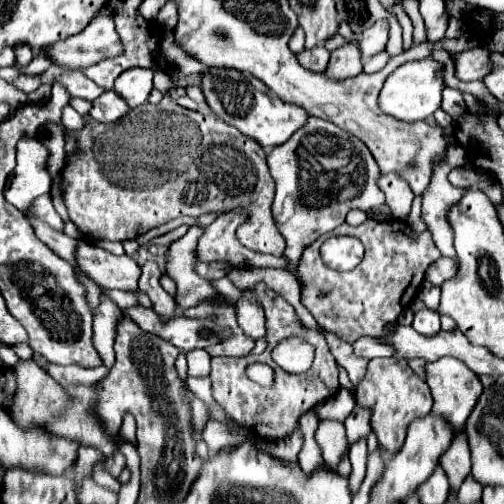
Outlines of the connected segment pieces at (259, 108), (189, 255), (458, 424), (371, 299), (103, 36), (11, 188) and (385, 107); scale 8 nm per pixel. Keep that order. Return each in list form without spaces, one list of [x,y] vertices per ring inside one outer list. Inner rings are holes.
[[[234,68],[206,70],[202,74],[200,88],[206,98],[206,104],[220,120],[238,128],[242,134],[254,138],[264,148],[274,148],[278,144],[284,144],[308,120],[308,114],[302,108],[294,104],[286,104],[278,96],[266,96],[258,92],[250,84],[250,78],[244,72],[238,72]]]
[[[192,226],[182,238],[174,240],[164,252],[166,274],[178,284],[176,304],[180,308],[196,306],[218,294],[212,282],[196,272],[196,264],[198,264],[196,246],[202,234],[204,234],[202,228]]]
[[[444,356],[444,360],[436,360],[436,364],[426,364],[426,374],[428,374],[428,386],[432,390],[432,398],[434,398],[432,414],[442,416],[454,428],[456,434],[462,432],[468,416],[472,414],[484,390],[480,378],[470,368],[466,368],[466,364],[460,364],[460,360],[452,360],[450,356]]]
[[[366,220],[360,226],[350,226],[344,222],[338,230],[334,230],[334,234],[348,234],[358,238],[366,250],[364,258],[354,270],[338,272],[328,268],[320,256],[320,246],[332,234],[322,236],[310,244],[300,258],[298,276],[308,290],[318,294],[324,292],[326,298],[322,298],[322,306],[314,306],[314,298],[302,298],[302,306],[310,310],[322,328],[332,330],[348,344],[356,342],[360,336],[380,336],[380,332],[384,332],[384,324],[396,322],[406,306],[414,300],[424,280],[426,268],[442,254],[438,252],[428,230],[414,232],[406,222],[398,220]]]
[[[96,16],[88,28],[80,34],[52,44],[44,52],[50,54],[52,62],[70,68],[88,68],[106,58],[116,58],[122,54],[122,42],[116,32],[111,16]]]
[[[20,138],[16,144],[16,168],[10,178],[6,200],[28,214],[28,204],[40,194],[50,192],[50,176],[46,172],[46,148],[38,138]]]
[[[432,58],[412,60],[412,62],[406,62],[406,64],[398,66],[386,78],[386,82],[384,82],[382,90],[380,90],[380,96],[378,96],[378,104],[380,104],[382,112],[388,112],[396,120],[412,124],[412,122],[426,120],[428,116],[432,116],[432,112],[440,106],[442,90],[444,90],[442,66],[438,62],[434,62]]]

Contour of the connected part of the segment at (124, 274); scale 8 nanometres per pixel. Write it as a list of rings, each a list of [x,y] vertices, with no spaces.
[[[80,240],[80,248],[76,248],[76,260],[92,280],[96,280],[102,288],[114,288],[124,292],[138,290],[140,266],[128,256],[112,256],[110,252],[86,244]]]

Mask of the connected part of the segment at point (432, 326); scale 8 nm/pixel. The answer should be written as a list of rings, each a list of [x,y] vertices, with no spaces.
[[[430,308],[418,310],[414,314],[412,326],[416,328],[416,332],[422,332],[424,336],[432,336],[432,334],[436,334],[440,330],[440,312],[430,310]]]

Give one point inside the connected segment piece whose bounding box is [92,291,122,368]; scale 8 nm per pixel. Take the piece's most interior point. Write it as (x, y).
(105, 323)

